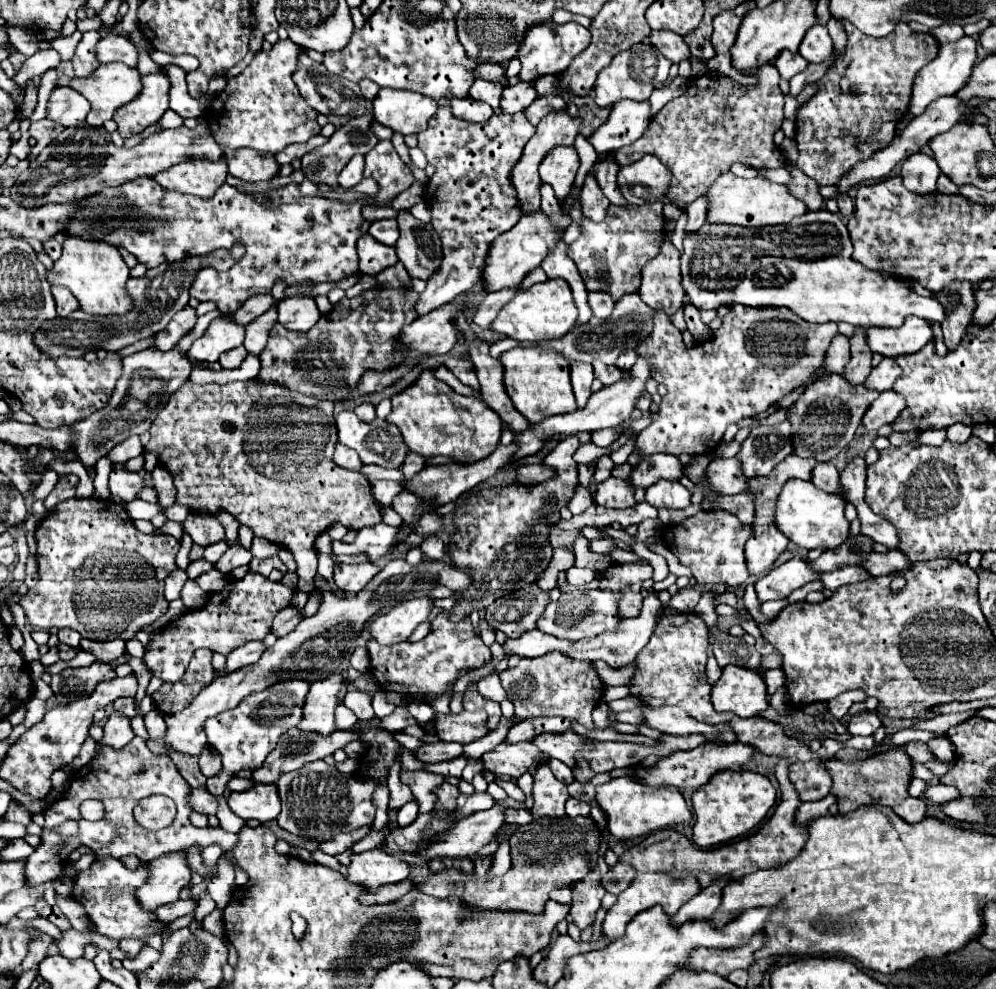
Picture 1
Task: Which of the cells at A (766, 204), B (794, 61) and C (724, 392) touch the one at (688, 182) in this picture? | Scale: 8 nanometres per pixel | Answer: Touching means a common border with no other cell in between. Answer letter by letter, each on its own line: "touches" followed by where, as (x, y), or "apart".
A: touches (715, 179)
B: touches (777, 68)
C: apart

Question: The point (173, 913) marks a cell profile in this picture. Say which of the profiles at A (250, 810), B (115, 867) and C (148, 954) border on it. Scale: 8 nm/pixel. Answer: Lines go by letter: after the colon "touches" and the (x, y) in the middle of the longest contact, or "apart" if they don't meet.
A: apart
B: touches (159, 918)
C: apart

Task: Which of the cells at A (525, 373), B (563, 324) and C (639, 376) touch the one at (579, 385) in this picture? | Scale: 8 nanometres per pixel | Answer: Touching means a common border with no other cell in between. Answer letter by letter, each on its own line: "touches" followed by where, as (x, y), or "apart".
A: touches (572, 386)
B: apart
C: touches (586, 401)

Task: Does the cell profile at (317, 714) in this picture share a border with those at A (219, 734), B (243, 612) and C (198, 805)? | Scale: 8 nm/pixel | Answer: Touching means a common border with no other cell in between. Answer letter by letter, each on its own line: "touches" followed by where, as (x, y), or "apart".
A: touches (303, 703)
B: apart
C: apart

